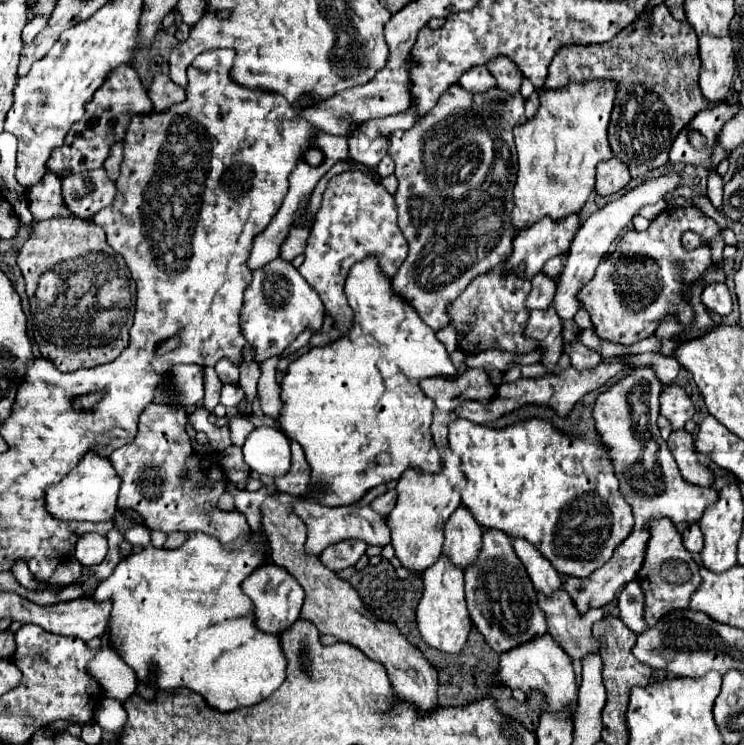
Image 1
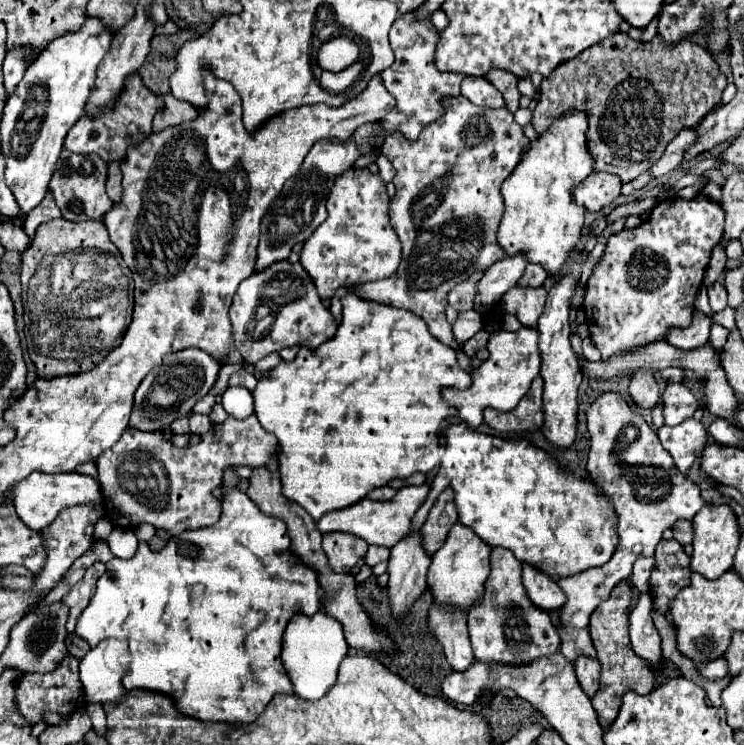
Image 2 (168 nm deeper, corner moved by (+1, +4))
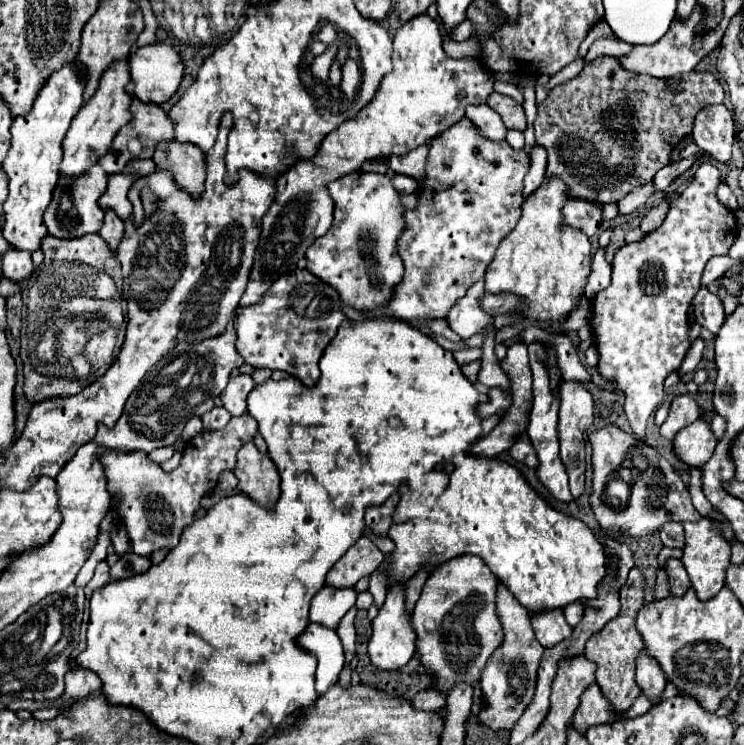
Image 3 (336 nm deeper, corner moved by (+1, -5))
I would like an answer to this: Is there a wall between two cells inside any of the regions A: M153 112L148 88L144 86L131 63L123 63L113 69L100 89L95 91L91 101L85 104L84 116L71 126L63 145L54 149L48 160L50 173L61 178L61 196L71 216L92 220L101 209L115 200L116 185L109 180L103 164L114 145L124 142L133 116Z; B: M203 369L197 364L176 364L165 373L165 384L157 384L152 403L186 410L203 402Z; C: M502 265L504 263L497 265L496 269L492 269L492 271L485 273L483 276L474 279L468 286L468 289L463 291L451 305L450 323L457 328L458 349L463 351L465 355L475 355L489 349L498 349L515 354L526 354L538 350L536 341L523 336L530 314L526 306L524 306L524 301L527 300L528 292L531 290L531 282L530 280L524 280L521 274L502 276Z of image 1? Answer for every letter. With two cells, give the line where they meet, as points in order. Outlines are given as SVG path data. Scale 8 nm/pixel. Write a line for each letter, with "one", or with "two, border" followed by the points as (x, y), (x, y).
A: two, border (102, 167), (84, 169), (59, 177)
B: one
C: one

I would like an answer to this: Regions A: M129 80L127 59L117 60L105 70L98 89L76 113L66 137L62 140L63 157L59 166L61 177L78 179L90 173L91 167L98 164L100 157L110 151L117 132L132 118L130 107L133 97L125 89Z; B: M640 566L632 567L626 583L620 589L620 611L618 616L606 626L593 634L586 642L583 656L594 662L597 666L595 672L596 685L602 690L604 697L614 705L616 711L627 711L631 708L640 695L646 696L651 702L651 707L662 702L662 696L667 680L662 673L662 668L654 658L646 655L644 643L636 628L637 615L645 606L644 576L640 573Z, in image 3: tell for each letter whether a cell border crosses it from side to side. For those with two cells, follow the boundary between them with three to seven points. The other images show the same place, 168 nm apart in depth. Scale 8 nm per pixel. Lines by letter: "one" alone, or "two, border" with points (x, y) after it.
A: one
B: two, border (643, 648), (636, 658), (635, 669), (635, 681), (642, 694)

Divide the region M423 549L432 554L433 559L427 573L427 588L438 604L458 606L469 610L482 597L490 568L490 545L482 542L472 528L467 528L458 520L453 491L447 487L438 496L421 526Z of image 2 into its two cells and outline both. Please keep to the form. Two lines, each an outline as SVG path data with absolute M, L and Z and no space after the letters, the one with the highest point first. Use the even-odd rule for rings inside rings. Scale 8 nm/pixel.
M447 487L438 496L428 513L425 523L421 526L423 549L427 553L436 554L443 545L451 527L457 523L458 513L455 507L453 491Z
M457 521L451 527L443 545L432 555L427 573L427 588L432 592L434 600L438 604L458 606L468 611L482 597L486 578L491 571L490 551L490 545L482 542L472 528Z

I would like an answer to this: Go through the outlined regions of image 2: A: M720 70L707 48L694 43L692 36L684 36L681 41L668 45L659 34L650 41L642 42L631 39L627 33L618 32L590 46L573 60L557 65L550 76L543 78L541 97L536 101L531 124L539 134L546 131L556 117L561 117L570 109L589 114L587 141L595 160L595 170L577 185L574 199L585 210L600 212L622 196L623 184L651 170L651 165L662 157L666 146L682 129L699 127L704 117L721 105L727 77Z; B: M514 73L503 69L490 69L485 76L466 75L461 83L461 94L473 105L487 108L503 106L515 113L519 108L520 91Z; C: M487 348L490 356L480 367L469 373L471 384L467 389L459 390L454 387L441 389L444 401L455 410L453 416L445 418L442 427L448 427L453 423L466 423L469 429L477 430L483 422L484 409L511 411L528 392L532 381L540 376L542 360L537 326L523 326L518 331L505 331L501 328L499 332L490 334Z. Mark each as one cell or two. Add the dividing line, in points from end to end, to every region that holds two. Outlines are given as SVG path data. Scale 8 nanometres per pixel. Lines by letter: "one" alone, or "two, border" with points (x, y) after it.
A: two, border (595, 170), (612, 172), (623, 183)
B: two, border (485, 76), (501, 94), (505, 105)
C: one

